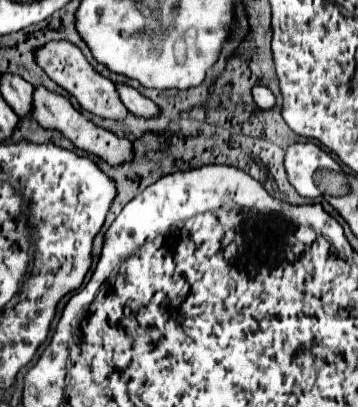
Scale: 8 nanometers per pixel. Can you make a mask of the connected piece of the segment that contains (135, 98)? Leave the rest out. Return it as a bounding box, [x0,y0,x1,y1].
[115,83,159,117]

